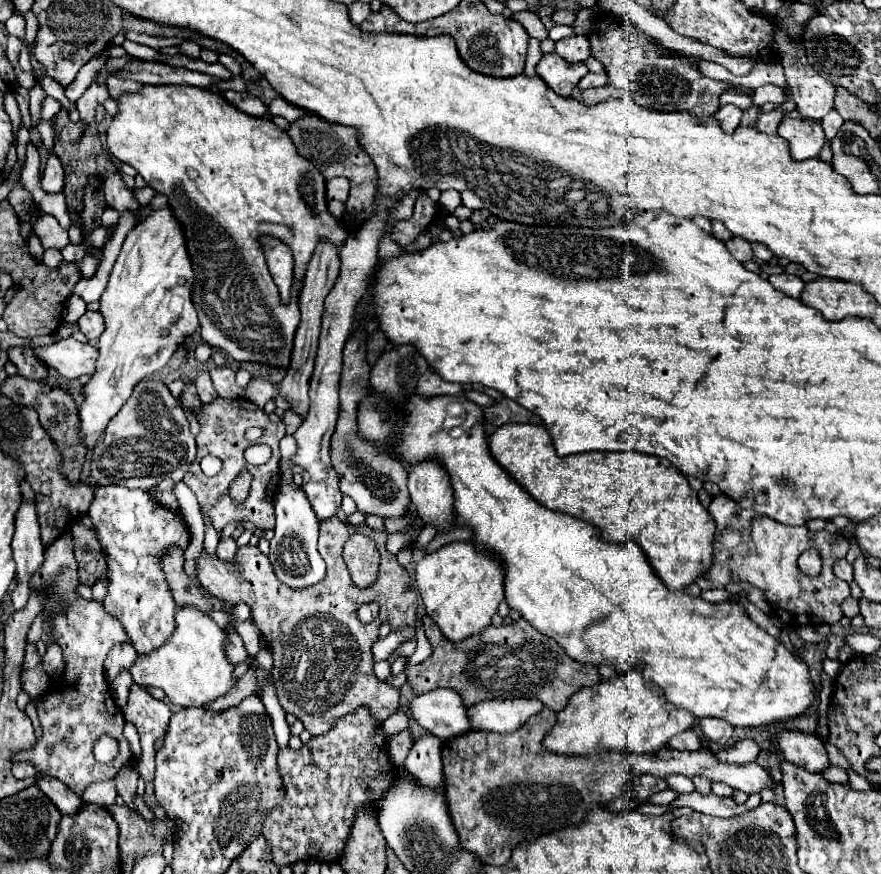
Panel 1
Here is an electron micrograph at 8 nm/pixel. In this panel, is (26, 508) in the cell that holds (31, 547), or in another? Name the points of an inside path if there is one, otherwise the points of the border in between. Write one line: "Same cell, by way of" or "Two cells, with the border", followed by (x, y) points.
Same cell, by way of (26, 528)

